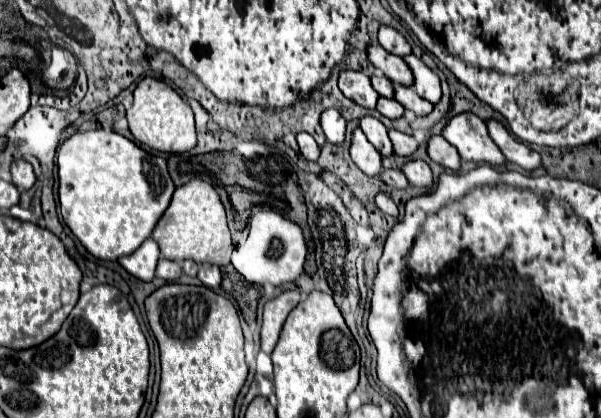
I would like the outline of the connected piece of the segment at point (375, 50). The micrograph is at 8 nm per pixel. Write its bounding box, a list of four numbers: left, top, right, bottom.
[368,44,414,86]

